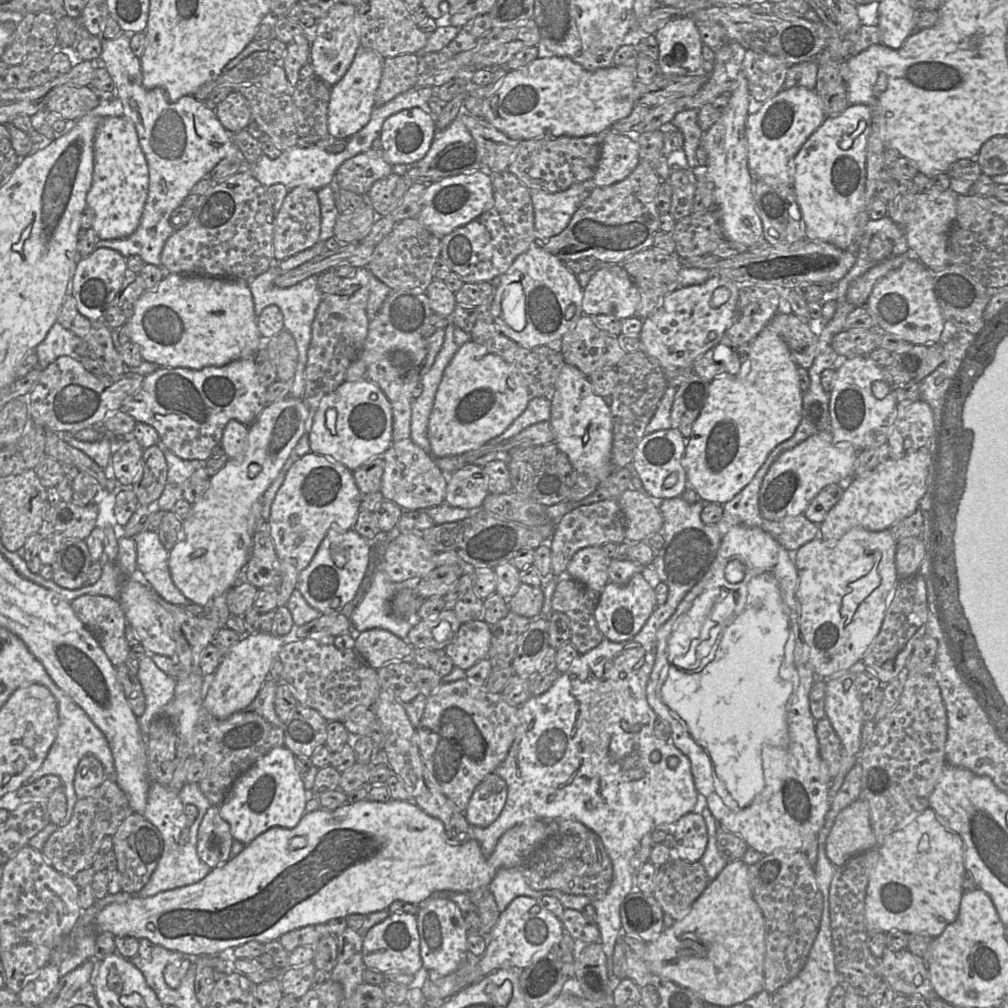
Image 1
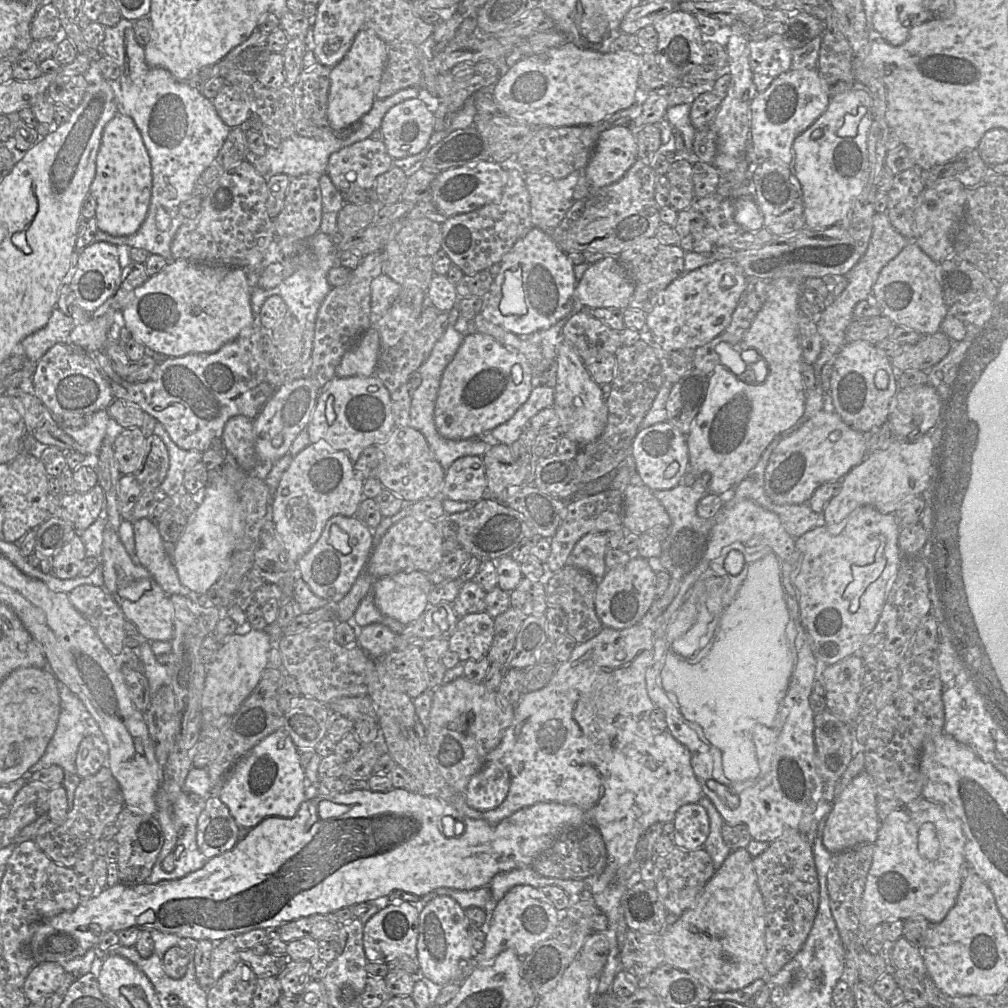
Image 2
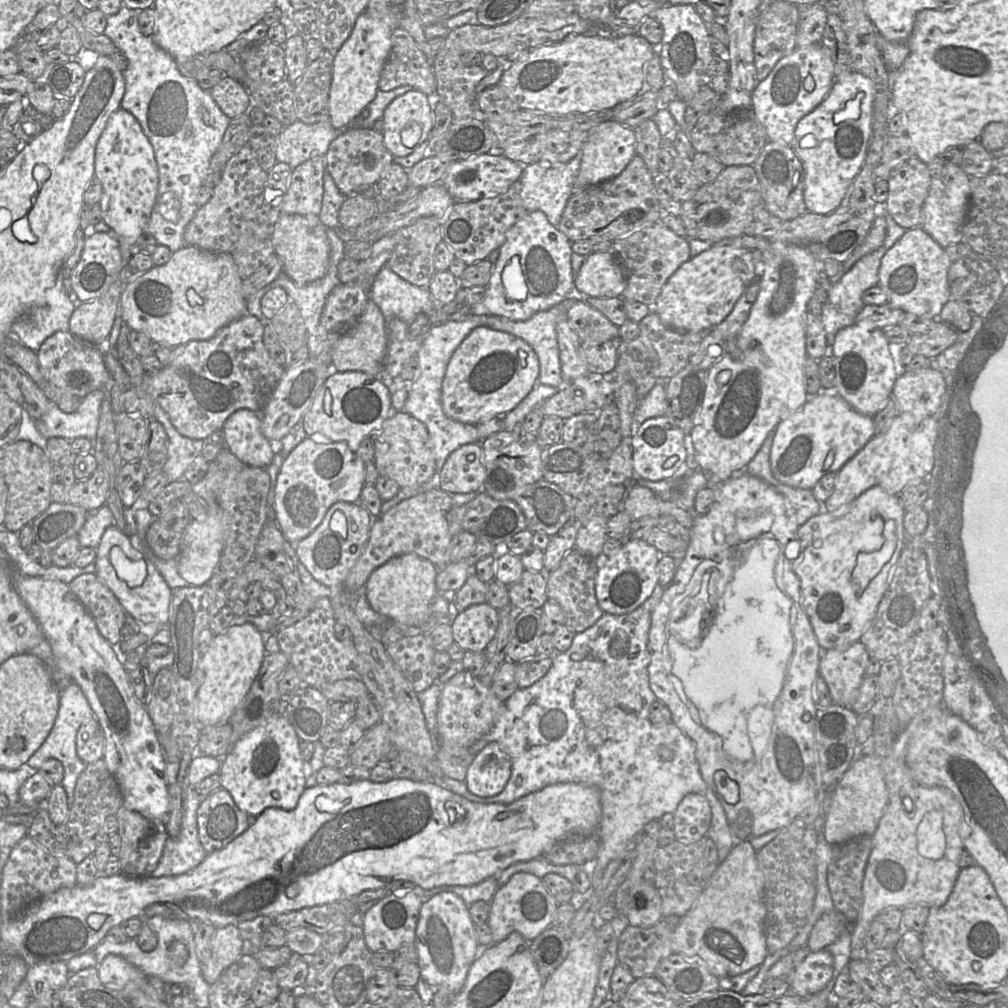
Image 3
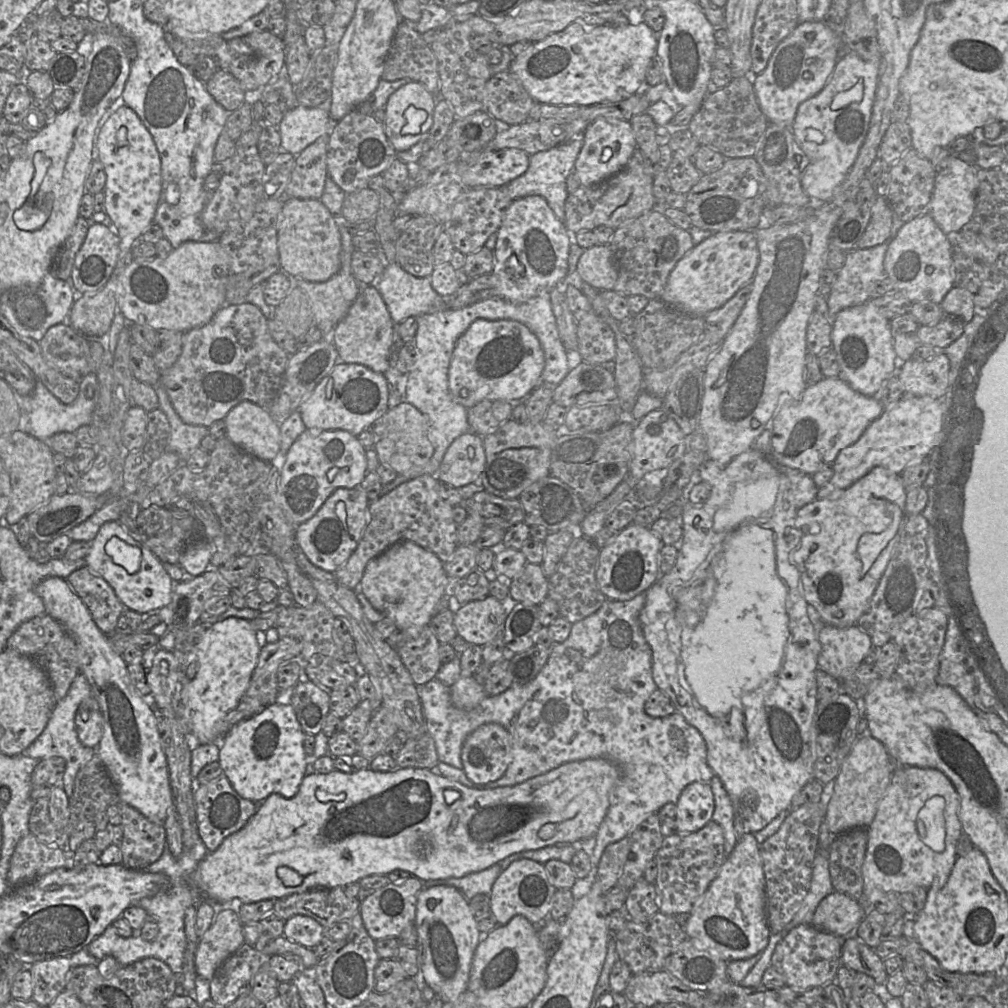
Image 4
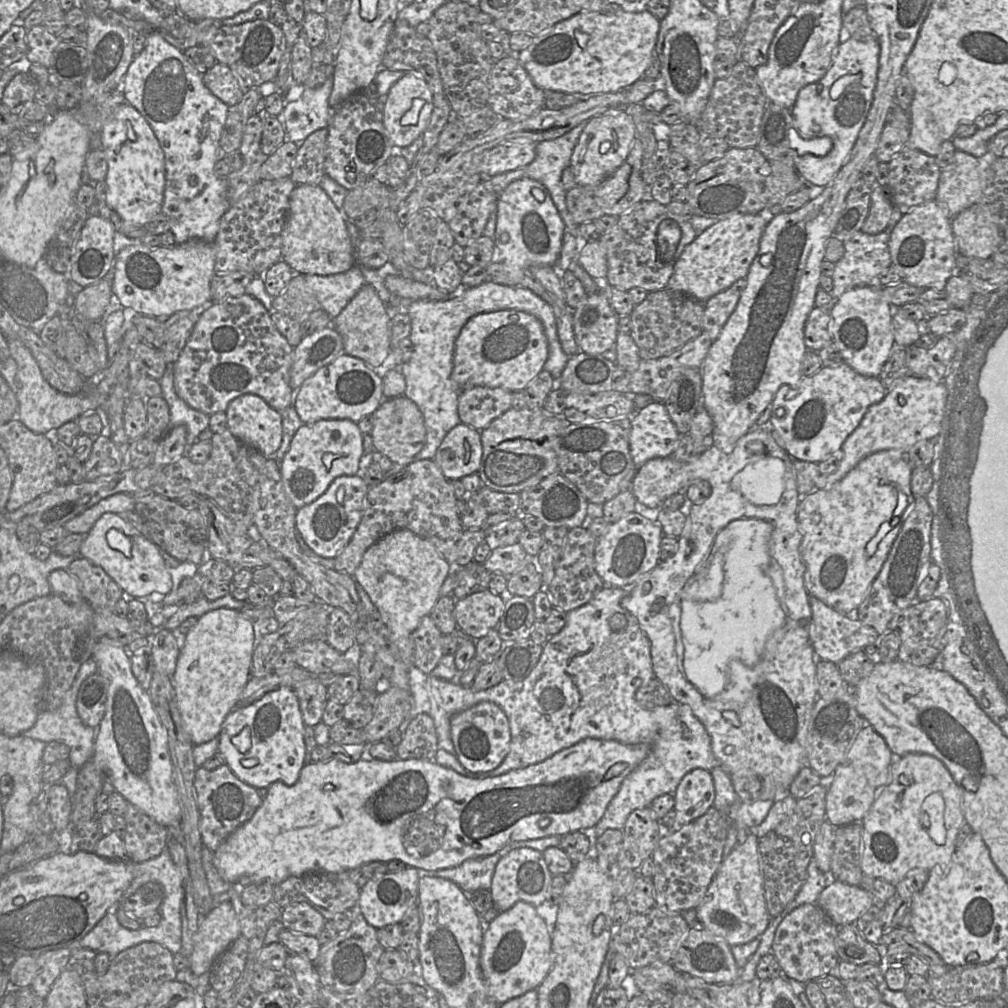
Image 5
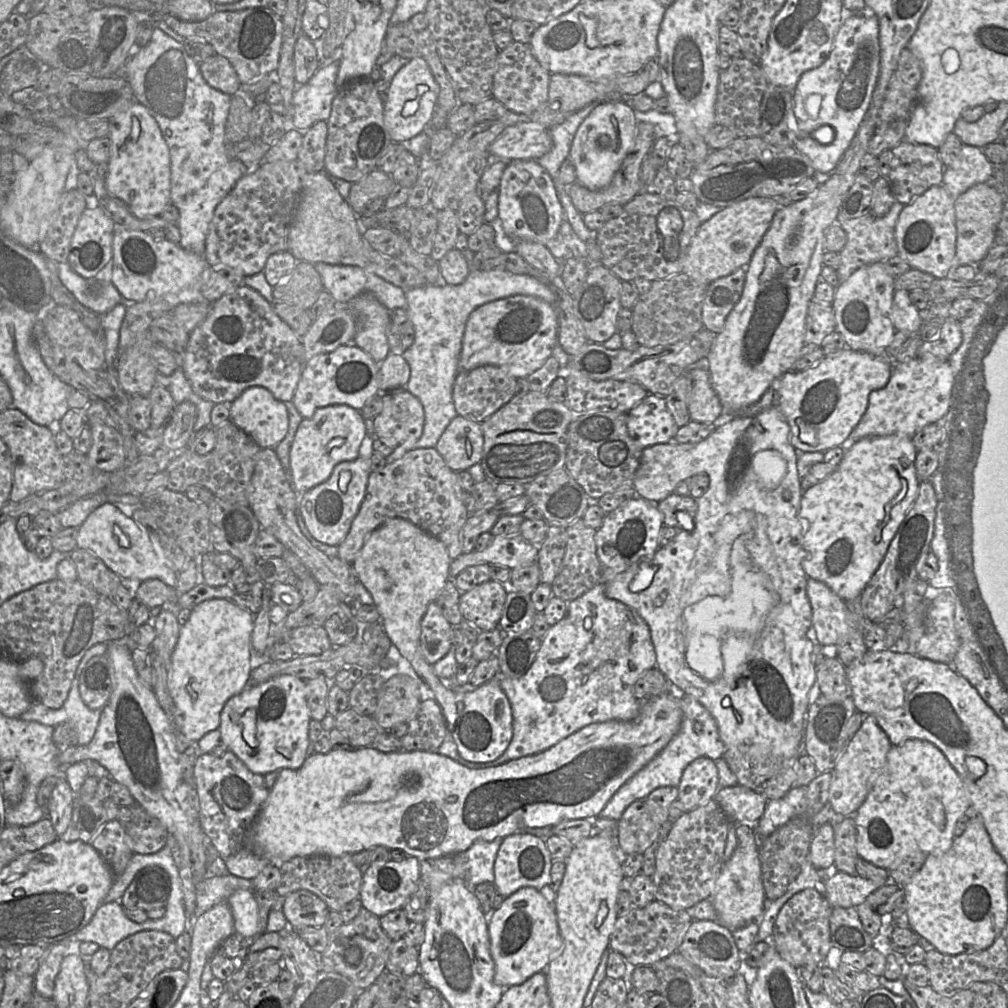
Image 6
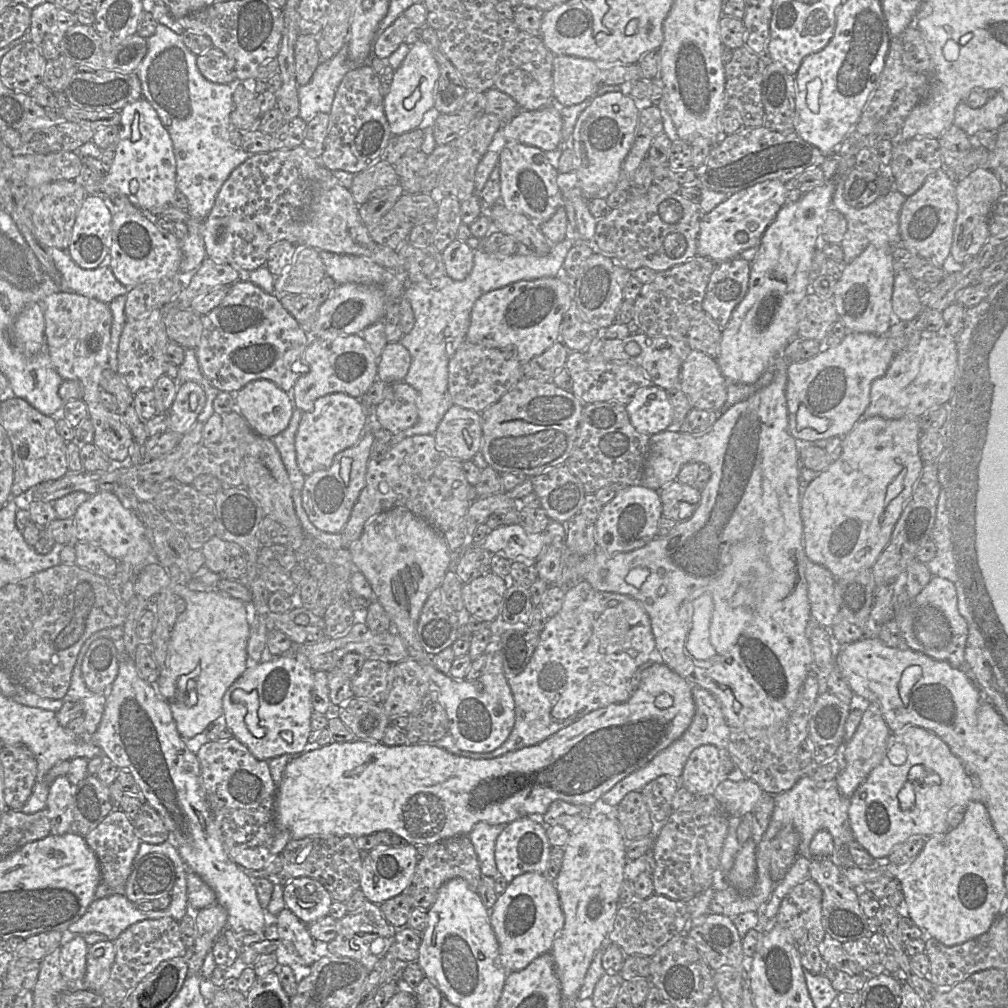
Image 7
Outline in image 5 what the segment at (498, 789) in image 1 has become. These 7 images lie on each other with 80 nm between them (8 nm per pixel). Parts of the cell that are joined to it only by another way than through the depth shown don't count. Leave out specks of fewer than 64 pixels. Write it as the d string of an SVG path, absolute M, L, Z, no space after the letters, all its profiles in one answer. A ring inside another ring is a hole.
M482 701L453 715L450 733L456 757L472 773L486 773L496 769L510 750L509 720L498 705L489 701Z

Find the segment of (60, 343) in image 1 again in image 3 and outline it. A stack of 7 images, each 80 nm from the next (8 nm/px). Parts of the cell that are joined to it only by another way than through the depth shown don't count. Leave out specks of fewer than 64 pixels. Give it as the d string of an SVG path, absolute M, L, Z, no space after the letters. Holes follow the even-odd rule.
M59 271L56 284L45 291L44 304L21 315L12 325L11 336L27 348L38 352L43 342L58 331L69 331L70 317L75 309L63 287Z

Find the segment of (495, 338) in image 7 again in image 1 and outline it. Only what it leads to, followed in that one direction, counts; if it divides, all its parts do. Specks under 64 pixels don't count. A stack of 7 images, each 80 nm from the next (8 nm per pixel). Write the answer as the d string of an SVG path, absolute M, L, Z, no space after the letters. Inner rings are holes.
M470 340L459 347L445 368L429 419L432 457L458 456L501 435L526 409L530 392L518 370Z

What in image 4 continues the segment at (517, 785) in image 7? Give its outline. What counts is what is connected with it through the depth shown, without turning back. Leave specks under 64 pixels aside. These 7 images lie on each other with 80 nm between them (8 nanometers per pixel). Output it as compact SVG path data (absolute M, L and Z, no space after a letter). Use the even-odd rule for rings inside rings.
M604 758L568 762L523 783L502 787L476 785L469 787L450 780L437 771L418 768L396 769L392 772L376 772L369 768L352 773L335 769L328 774L313 773L304 776L299 790L293 798L286 799L280 794L273 793L261 802L256 813L243 828L226 837L215 851L206 854L195 871L191 873L191 882L196 888L199 888L199 902L207 900L221 905L233 899L238 899L241 904L250 904L263 900L276 900L319 888L345 887L367 876L389 874L395 870L406 871L423 882L460 878L470 873L485 870L514 853L538 850L557 844L580 844L584 840L592 838L606 816L610 806L611 792L618 778L617 768Z

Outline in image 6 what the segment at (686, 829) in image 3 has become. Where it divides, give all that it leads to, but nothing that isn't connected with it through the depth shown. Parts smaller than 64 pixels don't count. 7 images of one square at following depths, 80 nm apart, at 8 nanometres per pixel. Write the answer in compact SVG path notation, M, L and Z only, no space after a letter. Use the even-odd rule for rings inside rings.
M699 757L683 771L678 785L678 800L683 805L683 813L704 806L715 798L719 790L719 774L716 762L708 757Z

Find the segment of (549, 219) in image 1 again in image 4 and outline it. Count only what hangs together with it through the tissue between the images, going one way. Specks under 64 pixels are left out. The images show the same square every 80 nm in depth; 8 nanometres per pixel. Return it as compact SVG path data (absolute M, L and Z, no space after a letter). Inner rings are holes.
M579 132L570 141L559 144L551 149L540 151L530 156L528 169L524 174L505 185L511 199L539 195L543 197L556 217L565 223L565 203L569 195L566 180L574 172L577 157L583 146L584 133Z

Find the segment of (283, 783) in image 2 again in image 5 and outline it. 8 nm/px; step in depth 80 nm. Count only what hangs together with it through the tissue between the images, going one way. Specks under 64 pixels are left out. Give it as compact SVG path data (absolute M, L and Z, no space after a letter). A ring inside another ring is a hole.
M281 687L228 714L218 737L219 752L239 780L260 791L277 781L292 786L305 765L305 727L295 691Z

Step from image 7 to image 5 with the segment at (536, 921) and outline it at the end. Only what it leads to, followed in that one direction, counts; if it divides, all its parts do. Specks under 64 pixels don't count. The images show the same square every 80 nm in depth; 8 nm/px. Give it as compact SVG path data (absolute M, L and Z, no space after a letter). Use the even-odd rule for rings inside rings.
M519 901L509 910L499 913L485 930L480 955L482 975L490 995L500 1005L530 990L538 989L550 970L552 955L552 932L537 913L536 907Z

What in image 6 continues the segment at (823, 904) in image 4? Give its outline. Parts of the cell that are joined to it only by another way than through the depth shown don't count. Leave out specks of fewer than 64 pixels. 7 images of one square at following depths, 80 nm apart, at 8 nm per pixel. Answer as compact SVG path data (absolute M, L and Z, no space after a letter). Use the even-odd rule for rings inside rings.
M842 871L826 880L825 896L831 907L857 907L884 883L874 883L859 875L849 875Z

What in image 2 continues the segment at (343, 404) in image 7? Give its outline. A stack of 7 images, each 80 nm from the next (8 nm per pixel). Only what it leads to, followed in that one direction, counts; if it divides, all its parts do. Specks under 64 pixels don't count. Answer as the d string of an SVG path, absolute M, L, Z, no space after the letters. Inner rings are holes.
M310 444L292 459L273 497L272 520L294 563L318 541L331 517L356 515L363 499L363 486L364 481L356 474L354 462L344 451L316 450Z

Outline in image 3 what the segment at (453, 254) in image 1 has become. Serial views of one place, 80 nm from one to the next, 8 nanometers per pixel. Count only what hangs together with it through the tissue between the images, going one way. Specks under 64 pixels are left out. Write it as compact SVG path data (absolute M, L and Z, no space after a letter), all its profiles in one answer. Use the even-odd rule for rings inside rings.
M518 180L505 193L497 197L473 202L455 202L442 224L442 239L455 258L469 266L488 258L492 251L501 248L506 240L507 232L527 213L521 199L521 188Z

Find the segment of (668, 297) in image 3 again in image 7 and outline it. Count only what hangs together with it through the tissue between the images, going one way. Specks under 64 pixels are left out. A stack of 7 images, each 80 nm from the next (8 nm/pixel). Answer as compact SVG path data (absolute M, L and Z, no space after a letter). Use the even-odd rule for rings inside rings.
M770 180L729 196L712 211L704 213L700 224L697 254L706 256L717 264L739 257L743 251L760 245L764 232L786 203L786 194L786 183Z

